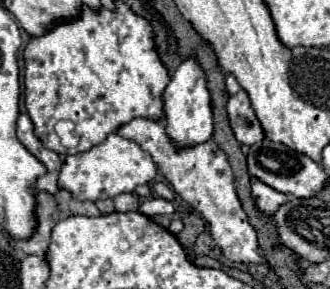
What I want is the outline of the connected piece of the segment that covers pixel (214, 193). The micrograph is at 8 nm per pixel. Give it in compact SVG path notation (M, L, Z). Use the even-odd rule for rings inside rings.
M145 118L131 120L127 126L121 126L117 134L127 140L137 142L139 146L143 146L143 150L151 154L153 162L157 164L161 174L169 180L173 190L185 202L189 202L197 212L201 212L201 216L209 222L211 236L217 242L217 246L221 248L225 258L233 262L245 262L245 264L265 264L265 258L259 252L255 230L247 222L247 216L235 194L233 172L227 162L227 156L213 140L181 148L173 144L169 134L165 132L163 122L153 122Z

